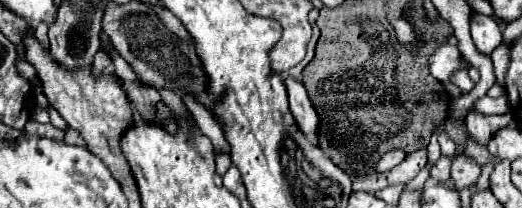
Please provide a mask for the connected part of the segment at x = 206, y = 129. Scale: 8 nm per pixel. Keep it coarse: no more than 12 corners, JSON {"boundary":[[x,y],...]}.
{"boundary":[[179,96],[191,110],[199,130],[211,140],[215,152],[229,154],[223,130],[207,108],[193,96]]}

